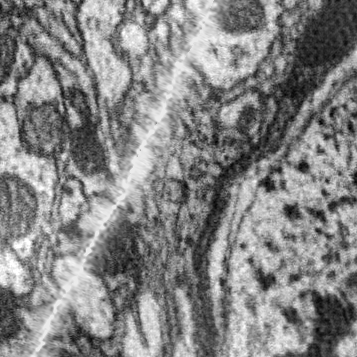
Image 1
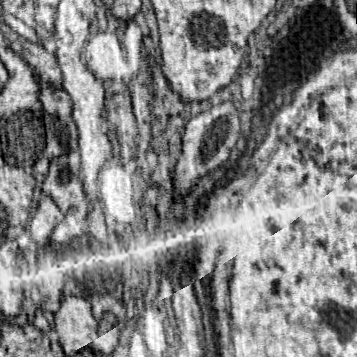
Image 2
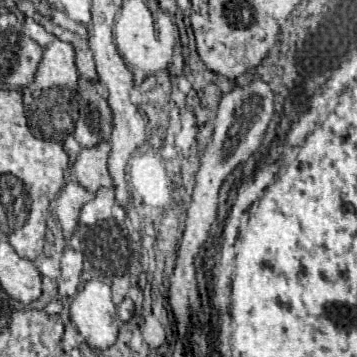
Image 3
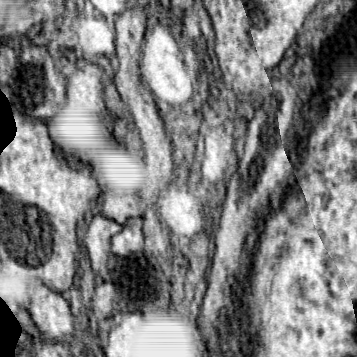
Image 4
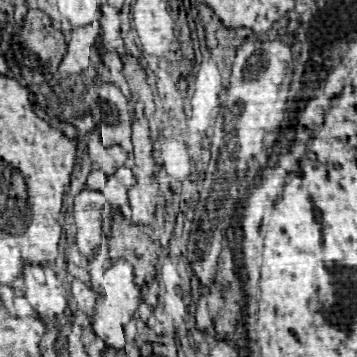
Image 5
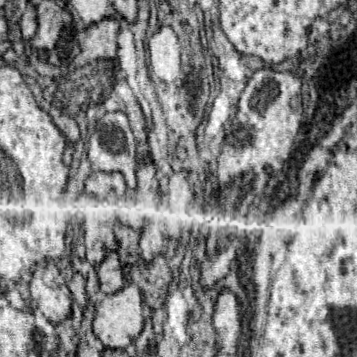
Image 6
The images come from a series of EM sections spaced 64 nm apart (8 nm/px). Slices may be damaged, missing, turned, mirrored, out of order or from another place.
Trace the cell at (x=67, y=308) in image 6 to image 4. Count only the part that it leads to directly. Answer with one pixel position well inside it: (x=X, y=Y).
(x=52, y=316)

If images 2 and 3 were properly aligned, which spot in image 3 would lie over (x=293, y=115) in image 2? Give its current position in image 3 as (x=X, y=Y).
(x=323, y=101)

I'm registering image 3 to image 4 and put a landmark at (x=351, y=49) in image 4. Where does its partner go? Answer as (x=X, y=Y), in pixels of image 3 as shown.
(x=335, y=48)

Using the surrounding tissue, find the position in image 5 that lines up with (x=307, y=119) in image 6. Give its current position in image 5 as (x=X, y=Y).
(x=301, y=80)

